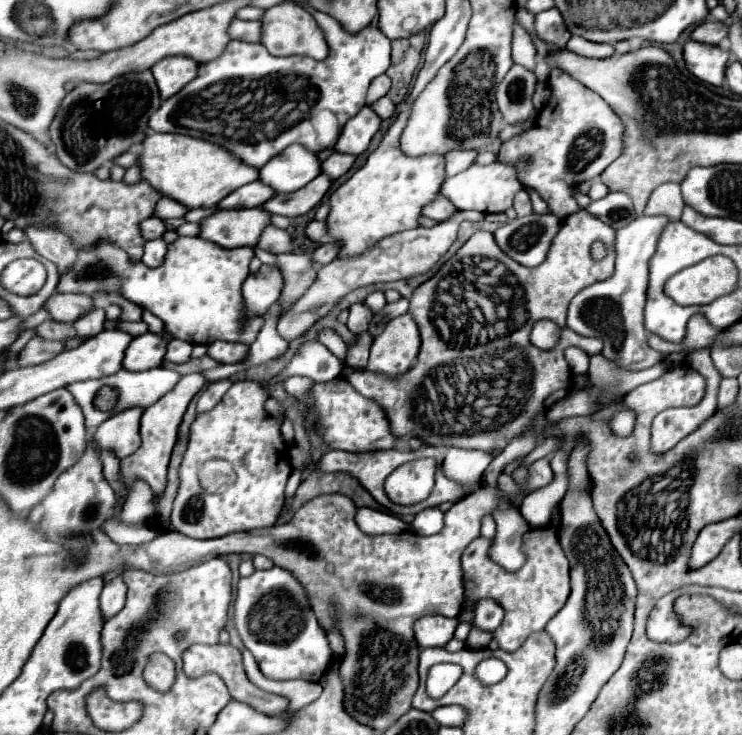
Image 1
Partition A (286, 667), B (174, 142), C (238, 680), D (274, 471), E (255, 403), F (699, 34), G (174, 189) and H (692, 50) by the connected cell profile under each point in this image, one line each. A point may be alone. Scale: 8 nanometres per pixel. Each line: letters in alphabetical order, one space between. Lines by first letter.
A
B G
C
D E
F
H

